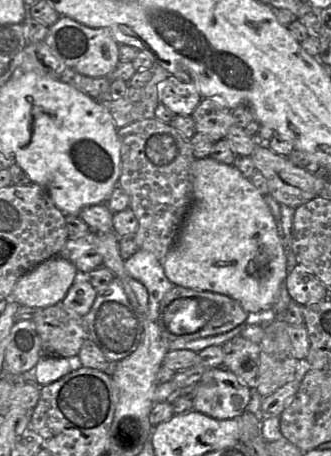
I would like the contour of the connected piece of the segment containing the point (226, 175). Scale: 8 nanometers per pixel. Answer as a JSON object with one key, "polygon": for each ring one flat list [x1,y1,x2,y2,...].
{"polygon":[[212,157,195,159,191,165,192,180,192,201,184,222,179,230,176,241,163,260,163,268,167,278,177,286,196,289,200,291,210,291,226,295,240,303,242,308,248,313,260,313,270,310,278,296,279,289,288,275,286,255,280,237,280,224,272,214,267,204,264,194,259,191,249,178,245,177,235,166,221,163]]}

